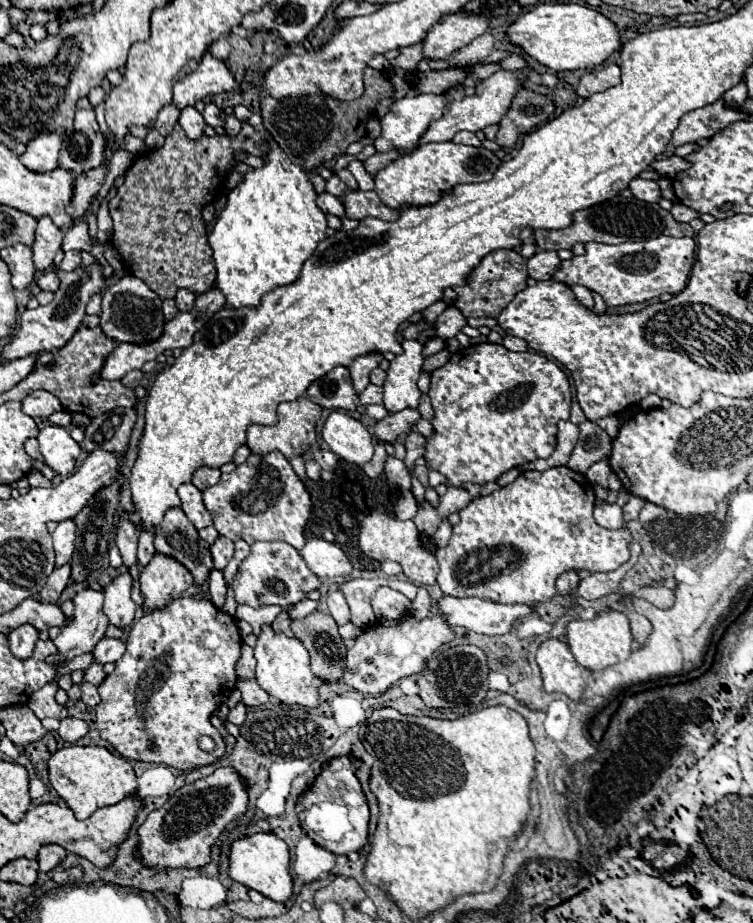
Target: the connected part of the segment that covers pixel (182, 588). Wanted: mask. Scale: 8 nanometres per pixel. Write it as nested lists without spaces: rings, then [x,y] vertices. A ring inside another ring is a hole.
[[[154,554],[150,564],[140,572],[140,592],[146,610],[162,610],[180,598],[192,586],[192,574],[176,560]]]

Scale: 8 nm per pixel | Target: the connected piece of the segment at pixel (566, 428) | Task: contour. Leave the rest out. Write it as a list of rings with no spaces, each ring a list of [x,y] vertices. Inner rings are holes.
[[[560,420],[558,422],[558,444],[556,444],[556,450],[552,452],[550,458],[546,458],[544,462],[542,460],[534,460],[526,466],[522,466],[524,470],[548,470],[552,466],[562,466],[568,462],[572,450],[574,450],[574,444],[578,440],[578,426],[572,424],[570,420]]]

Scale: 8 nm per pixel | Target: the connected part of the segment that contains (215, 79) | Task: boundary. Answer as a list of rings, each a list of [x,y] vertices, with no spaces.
[[[206,54],[194,72],[190,72],[184,80],[174,84],[174,100],[172,104],[178,110],[184,110],[186,106],[194,106],[198,100],[206,96],[214,96],[220,92],[230,92],[238,84],[232,76],[232,72],[226,68],[224,60],[218,60],[210,54]]]

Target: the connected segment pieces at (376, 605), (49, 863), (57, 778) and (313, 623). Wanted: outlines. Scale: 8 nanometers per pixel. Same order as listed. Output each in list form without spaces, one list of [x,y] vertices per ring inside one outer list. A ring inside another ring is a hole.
[[[382,586],[382,588],[376,590],[376,594],[372,598],[372,608],[374,608],[376,616],[396,620],[396,616],[402,616],[404,612],[410,612],[412,602],[404,594],[400,594],[398,590]]]
[[[48,844],[48,846],[42,846],[40,848],[40,854],[38,854],[38,866],[42,872],[50,872],[54,870],[56,866],[60,866],[60,862],[66,858],[66,850],[58,844]]]
[[[64,746],[48,760],[48,770],[54,790],[76,814],[78,820],[86,820],[98,808],[118,804],[138,790],[136,774],[130,762],[114,756],[102,746]]]
[[[314,612],[290,624],[292,634],[304,644],[310,654],[312,672],[322,682],[338,682],[344,672],[346,646],[338,634],[338,624],[332,616]]]

